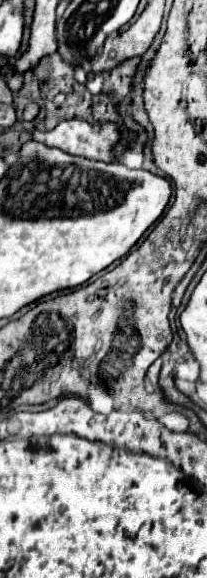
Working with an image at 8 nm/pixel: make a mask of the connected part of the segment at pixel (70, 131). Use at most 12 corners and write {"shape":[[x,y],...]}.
{"shape":[[65,120],[49,132],[25,128],[37,142],[73,156],[111,162],[121,140],[109,122]]}

